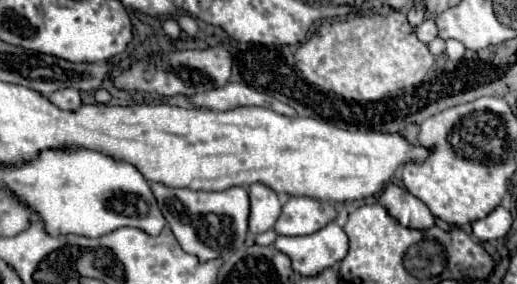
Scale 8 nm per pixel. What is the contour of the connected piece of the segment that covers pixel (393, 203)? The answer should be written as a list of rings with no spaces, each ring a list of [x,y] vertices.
[[[387,184],[377,202],[401,226],[407,226],[407,228],[431,228],[433,226],[433,214],[429,212],[429,208],[419,198],[409,194],[405,188]]]

